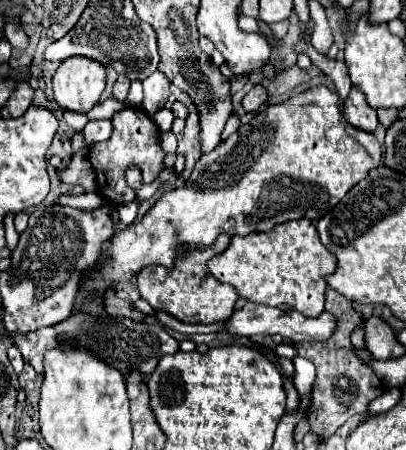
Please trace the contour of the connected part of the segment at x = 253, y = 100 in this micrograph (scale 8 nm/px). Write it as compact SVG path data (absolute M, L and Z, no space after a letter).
M253 86L247 94L245 94L245 98L243 98L243 108L245 108L245 112L257 112L263 104L267 102L267 92L265 92L265 88L263 86Z

